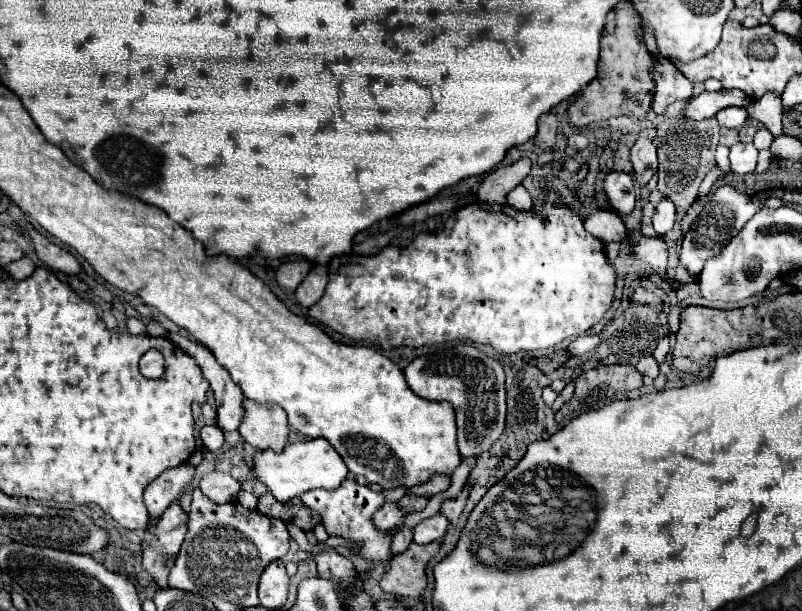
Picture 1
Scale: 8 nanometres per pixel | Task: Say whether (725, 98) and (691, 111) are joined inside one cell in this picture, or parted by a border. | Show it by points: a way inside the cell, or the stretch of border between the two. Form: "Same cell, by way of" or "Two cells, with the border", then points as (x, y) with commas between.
Same cell, by way of (707, 102)

